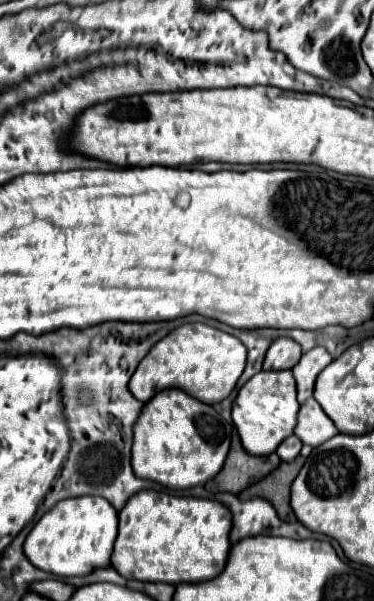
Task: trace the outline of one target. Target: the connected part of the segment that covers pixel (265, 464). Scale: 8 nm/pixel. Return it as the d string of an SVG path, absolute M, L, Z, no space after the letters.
M239 436L233 438L229 458L225 460L223 470L213 478L213 486L217 486L217 492L233 492L239 494L245 490L249 484L265 478L271 470L279 466L279 456L263 456L255 458L247 454L239 442Z

